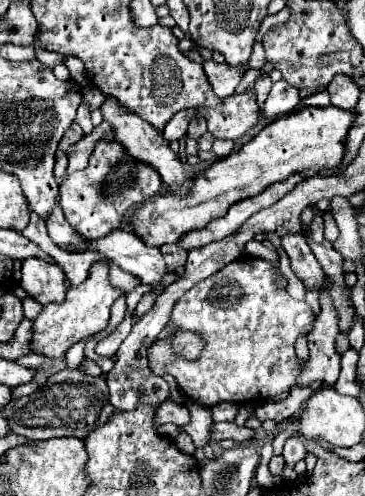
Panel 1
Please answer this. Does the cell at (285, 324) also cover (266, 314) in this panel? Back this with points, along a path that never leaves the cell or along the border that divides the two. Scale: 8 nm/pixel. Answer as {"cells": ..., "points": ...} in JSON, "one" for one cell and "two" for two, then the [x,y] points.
{"cells":"one","points":[[279,312]]}

